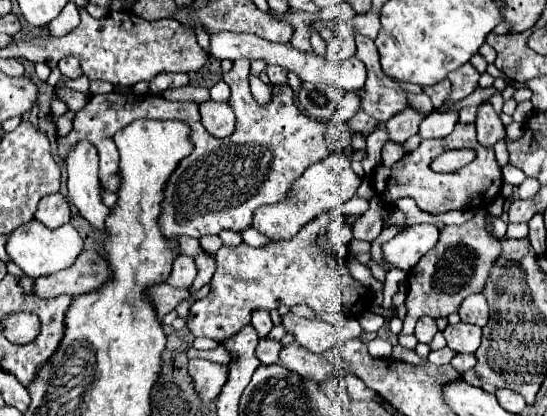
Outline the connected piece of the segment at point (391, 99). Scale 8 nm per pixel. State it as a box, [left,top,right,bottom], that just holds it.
[354,33,406,121]

